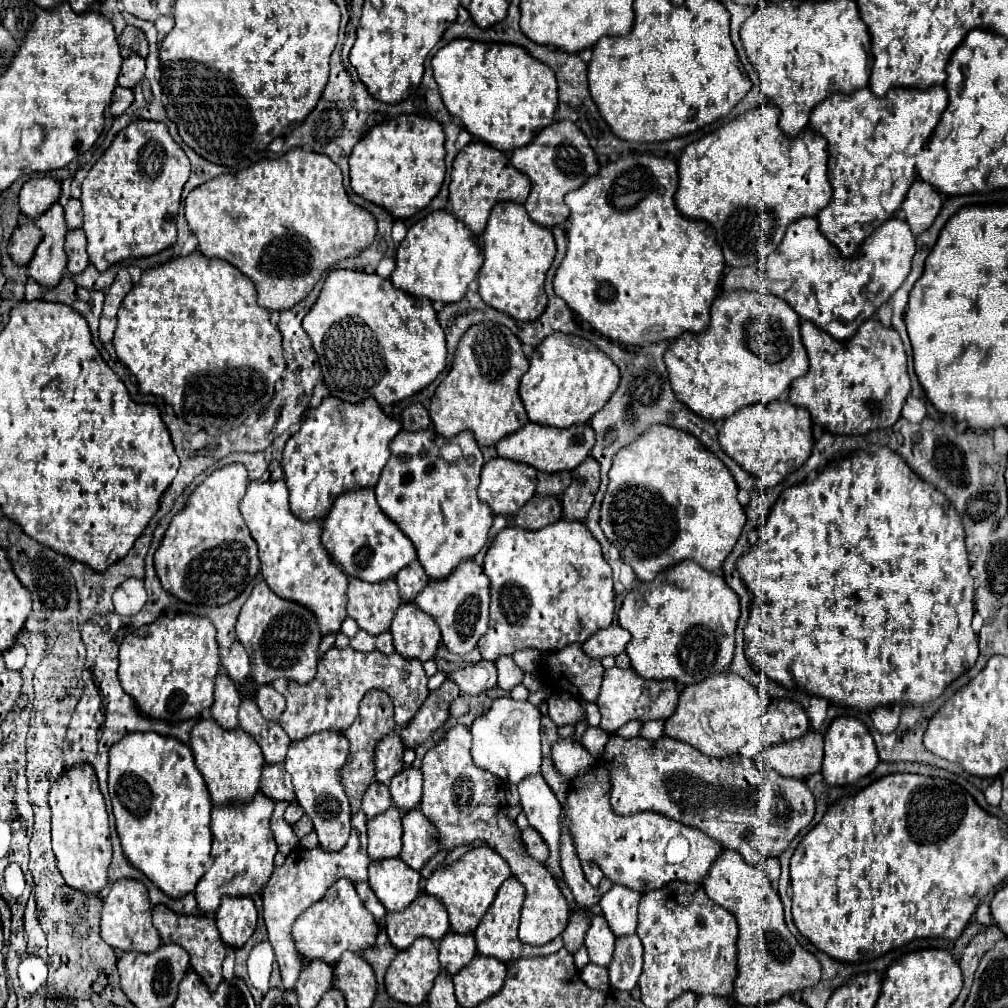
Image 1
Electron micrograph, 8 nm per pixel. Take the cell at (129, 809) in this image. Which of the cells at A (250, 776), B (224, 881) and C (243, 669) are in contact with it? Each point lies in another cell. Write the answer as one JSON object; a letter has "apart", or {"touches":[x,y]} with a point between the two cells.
{"A":{"touches":[200,773]},"B":{"touches":[210,848]},"C":"apart"}

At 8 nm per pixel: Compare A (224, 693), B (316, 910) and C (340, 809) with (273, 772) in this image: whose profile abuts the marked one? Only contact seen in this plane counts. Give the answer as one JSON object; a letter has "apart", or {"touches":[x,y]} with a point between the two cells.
{"A":"apart","B":"apart","C":{"touches":[291,781]}}

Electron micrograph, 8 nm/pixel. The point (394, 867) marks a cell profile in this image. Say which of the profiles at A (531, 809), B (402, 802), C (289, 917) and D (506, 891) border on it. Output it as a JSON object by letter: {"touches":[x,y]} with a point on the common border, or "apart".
{"A":"apart","B":"apart","C":{"touches":[367,870]},"D":"apart"}

